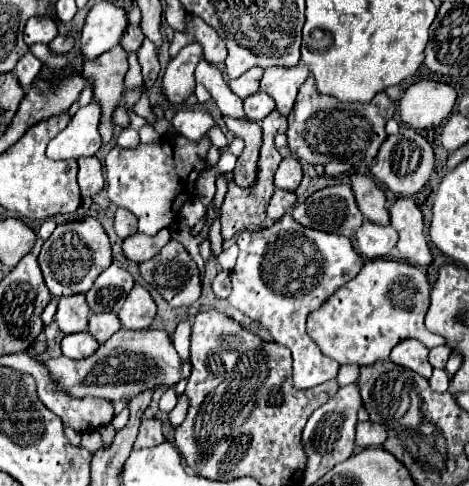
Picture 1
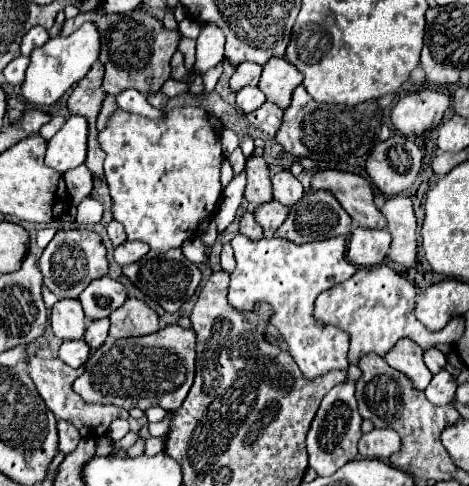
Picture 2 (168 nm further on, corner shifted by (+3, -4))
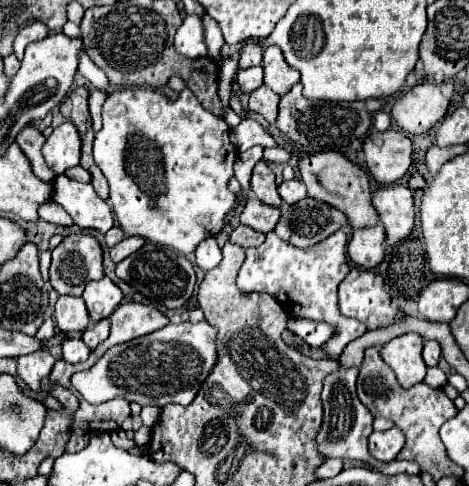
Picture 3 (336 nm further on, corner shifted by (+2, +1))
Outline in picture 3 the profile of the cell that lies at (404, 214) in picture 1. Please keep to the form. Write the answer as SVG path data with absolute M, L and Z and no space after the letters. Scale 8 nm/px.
M386 185L374 191L372 205L376 207L382 225L386 227L386 243L390 247L402 243L414 227L412 191L404 185Z

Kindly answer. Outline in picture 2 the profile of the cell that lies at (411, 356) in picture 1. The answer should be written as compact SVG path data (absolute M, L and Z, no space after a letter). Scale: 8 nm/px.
M401 338L385 354L385 362L389 362L397 372L405 374L413 382L415 390L425 390L433 378L433 374L423 364L423 348L411 338Z

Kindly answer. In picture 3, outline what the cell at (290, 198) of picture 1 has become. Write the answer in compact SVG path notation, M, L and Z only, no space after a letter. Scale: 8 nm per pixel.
M250 197L246 201L244 211L240 213L240 221L244 225L250 225L252 229L262 231L262 233L274 231L278 219L280 219L280 209L278 207L270 207L266 203L258 201L256 197Z

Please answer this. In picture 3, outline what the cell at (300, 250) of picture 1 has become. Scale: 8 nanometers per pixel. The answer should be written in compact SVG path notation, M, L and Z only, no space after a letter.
M340 229L310 249L298 249L290 245L288 241L280 239L276 233L268 233L262 245L246 249L246 259L236 279L236 285L240 291L244 293L264 291L276 297L284 307L292 307L294 311L288 311L288 313L294 319L324 321L330 327L334 327L334 335L320 347L320 351L332 359L338 359L342 349L352 339L360 337L364 331L367 331L363 323L340 315L338 303L336 303L338 285L350 271L350 263L346 259L346 241L348 237Z

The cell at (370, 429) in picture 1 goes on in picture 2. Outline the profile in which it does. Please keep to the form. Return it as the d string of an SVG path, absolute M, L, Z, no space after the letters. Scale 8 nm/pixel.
M393 428L385 430L373 430L369 434L363 434L359 440L359 454L363 458L379 458L387 460L391 454L401 450L401 438Z

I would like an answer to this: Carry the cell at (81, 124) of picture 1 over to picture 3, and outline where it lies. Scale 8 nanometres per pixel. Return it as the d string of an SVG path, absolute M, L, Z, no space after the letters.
M72 121L58 125L44 143L44 159L48 167L60 175L80 163L80 133Z

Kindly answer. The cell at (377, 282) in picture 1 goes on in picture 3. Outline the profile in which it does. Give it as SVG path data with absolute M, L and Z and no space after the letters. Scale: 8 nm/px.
M352 269L340 283L338 299L342 315L354 317L368 329L392 325L400 309L392 305L386 281L378 271Z

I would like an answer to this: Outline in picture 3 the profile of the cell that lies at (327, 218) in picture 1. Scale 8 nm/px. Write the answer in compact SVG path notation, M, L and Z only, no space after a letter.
M306 197L294 205L282 205L282 219L278 221L276 225L276 235L284 241L288 241L290 245L296 245L296 247L310 247L310 245L316 245L318 241L326 239L328 235L336 233L340 227L346 225L346 215L338 209L334 209L332 205L328 203L322 203L318 199L312 199L312 197Z

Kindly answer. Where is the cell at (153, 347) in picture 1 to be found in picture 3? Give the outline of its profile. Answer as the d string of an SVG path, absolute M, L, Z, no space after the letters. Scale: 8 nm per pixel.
M206 321L178 323L178 325L168 323L166 327L154 333L110 347L94 367L90 367L88 371L80 371L72 377L72 387L88 403L102 403L122 397L138 405L158 405L158 407L164 407L168 403L188 405L198 393L202 379L206 379L206 375L210 373L214 359L216 359L214 327L210 327Z

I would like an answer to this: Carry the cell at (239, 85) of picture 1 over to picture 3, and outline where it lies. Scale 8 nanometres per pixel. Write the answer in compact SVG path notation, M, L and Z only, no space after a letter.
M248 43L240 49L240 69L258 67L262 63L262 49L256 43Z

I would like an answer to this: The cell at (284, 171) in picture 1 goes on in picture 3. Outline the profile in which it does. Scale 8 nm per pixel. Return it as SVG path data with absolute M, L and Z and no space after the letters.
M298 179L282 181L282 183L278 185L278 193L280 193L282 201L286 201L288 205L292 205L292 203L296 203L296 201L300 201L300 199L306 197L306 187L304 187L304 183L298 181Z

